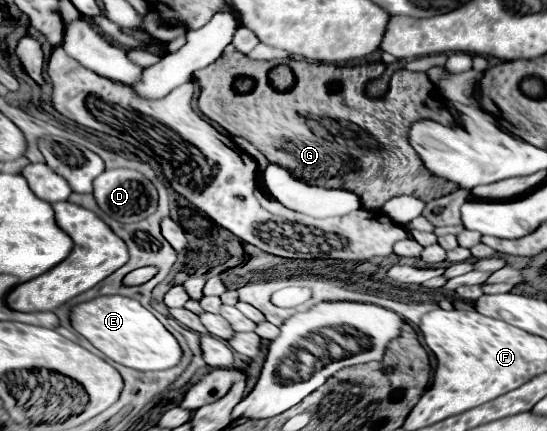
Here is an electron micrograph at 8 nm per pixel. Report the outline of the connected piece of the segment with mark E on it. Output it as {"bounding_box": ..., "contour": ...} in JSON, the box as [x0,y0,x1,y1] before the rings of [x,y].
{"bounding_box":[70,295,182,371],"contour":[[[102,295],[74,305],[70,311],[70,323],[106,357],[138,371],[170,369],[178,365],[182,357],[182,349],[174,335],[146,307],[124,295]]]}

